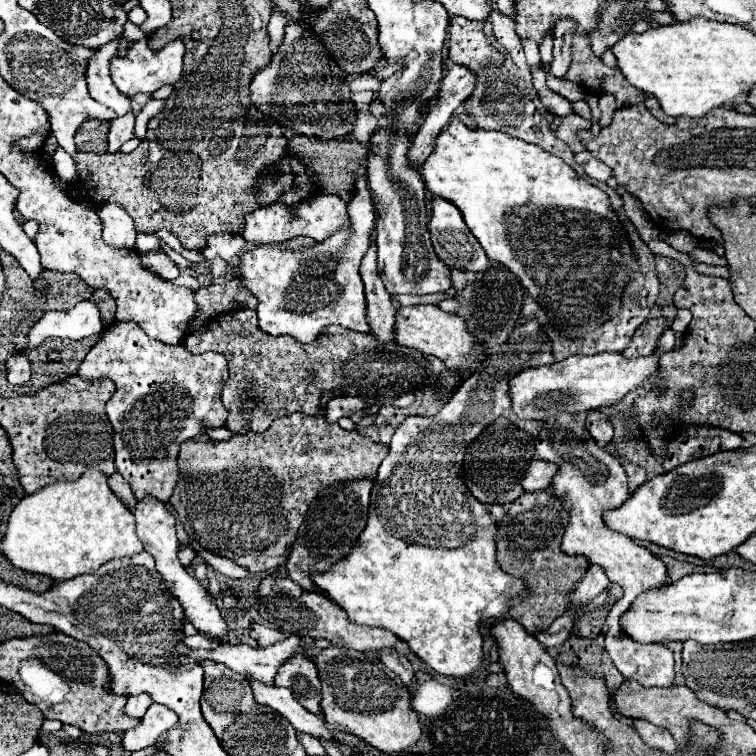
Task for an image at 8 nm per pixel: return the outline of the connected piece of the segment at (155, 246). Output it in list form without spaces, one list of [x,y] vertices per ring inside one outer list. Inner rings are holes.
[[[137,234],[136,249],[140,252],[164,252],[162,240],[156,234]]]

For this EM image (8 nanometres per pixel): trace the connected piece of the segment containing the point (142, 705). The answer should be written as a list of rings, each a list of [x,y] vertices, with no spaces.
[[[138,694],[138,696],[130,696],[126,706],[124,706],[124,712],[128,712],[128,716],[134,716],[134,718],[142,718],[144,712],[148,710],[148,706],[152,704],[152,696],[150,694]]]

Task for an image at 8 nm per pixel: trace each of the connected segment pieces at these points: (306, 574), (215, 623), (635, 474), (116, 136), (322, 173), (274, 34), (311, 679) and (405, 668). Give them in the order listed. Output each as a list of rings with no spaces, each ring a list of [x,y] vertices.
[[[352,480],[344,484],[334,484],[332,488],[324,488],[320,496],[316,496],[300,526],[300,536],[296,536],[296,542],[286,564],[290,580],[300,584],[308,592],[318,590],[310,574],[328,572],[334,564],[344,560],[350,554],[350,550],[358,544],[358,538],[364,532],[368,520],[370,490],[372,480]]]
[[[146,496],[146,498],[138,500],[136,510],[134,510],[134,516],[136,516],[136,534],[138,534],[138,538],[142,540],[144,550],[154,556],[156,568],[162,572],[162,576],[164,576],[168,588],[172,590],[172,594],[180,600],[186,618],[188,618],[202,634],[206,634],[206,636],[210,636],[210,638],[222,640],[224,634],[228,632],[228,626],[226,626],[224,618],[220,616],[220,610],[216,608],[214,600],[206,594],[204,586],[202,586],[194,576],[190,576],[190,572],[188,572],[188,570],[178,562],[178,558],[176,558],[176,552],[178,552],[178,548],[180,548],[180,542],[178,542],[178,536],[176,536],[176,518],[174,518],[174,514],[172,514],[172,512],[168,510],[168,506],[166,506],[164,502],[160,502],[158,498]]]
[[[620,458],[620,462],[622,462],[624,470],[626,470],[626,476],[628,476],[628,490],[630,490],[630,494],[632,494],[632,492],[636,492],[636,490],[646,482],[646,470],[640,468],[640,466],[636,466],[636,464],[626,462],[624,458]]]
[[[128,112],[120,118],[110,120],[110,132],[108,132],[108,152],[114,154],[120,150],[124,142],[128,142],[134,136],[134,114]]]
[[[292,136],[288,150],[292,150],[298,158],[308,164],[308,168],[316,174],[316,186],[322,194],[336,194],[342,200],[350,202],[354,196],[354,184],[356,176],[366,176],[366,158],[370,148],[362,146],[360,142],[352,140],[320,140],[320,138],[308,138],[308,136]]]
[[[272,12],[272,18],[268,22],[268,34],[274,48],[280,48],[284,44],[284,28],[286,28],[286,16],[282,12]]]
[[[292,656],[288,664],[280,666],[276,674],[276,686],[290,688],[296,700],[316,716],[322,716],[322,684],[316,664],[306,656]]]
[[[384,650],[380,652],[380,660],[392,670],[396,672],[396,676],[400,676],[400,680],[410,686],[414,682],[414,670],[412,670],[412,664],[406,656],[398,654],[396,650]]]

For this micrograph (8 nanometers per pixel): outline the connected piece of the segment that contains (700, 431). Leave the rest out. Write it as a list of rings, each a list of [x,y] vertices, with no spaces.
[[[684,428],[672,444],[668,444],[668,452],[664,456],[664,468],[674,470],[690,460],[704,458],[722,450],[740,448],[744,442],[742,434],[728,432],[722,428]]]

